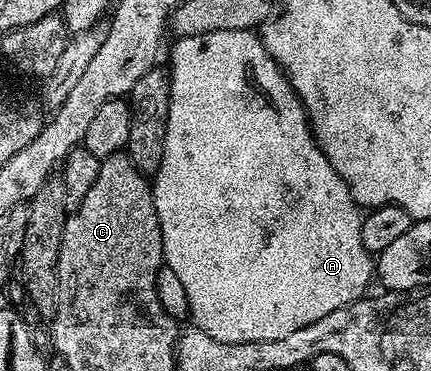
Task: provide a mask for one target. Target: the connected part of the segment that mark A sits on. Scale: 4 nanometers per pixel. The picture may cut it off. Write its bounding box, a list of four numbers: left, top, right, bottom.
[152,30,376,342]

